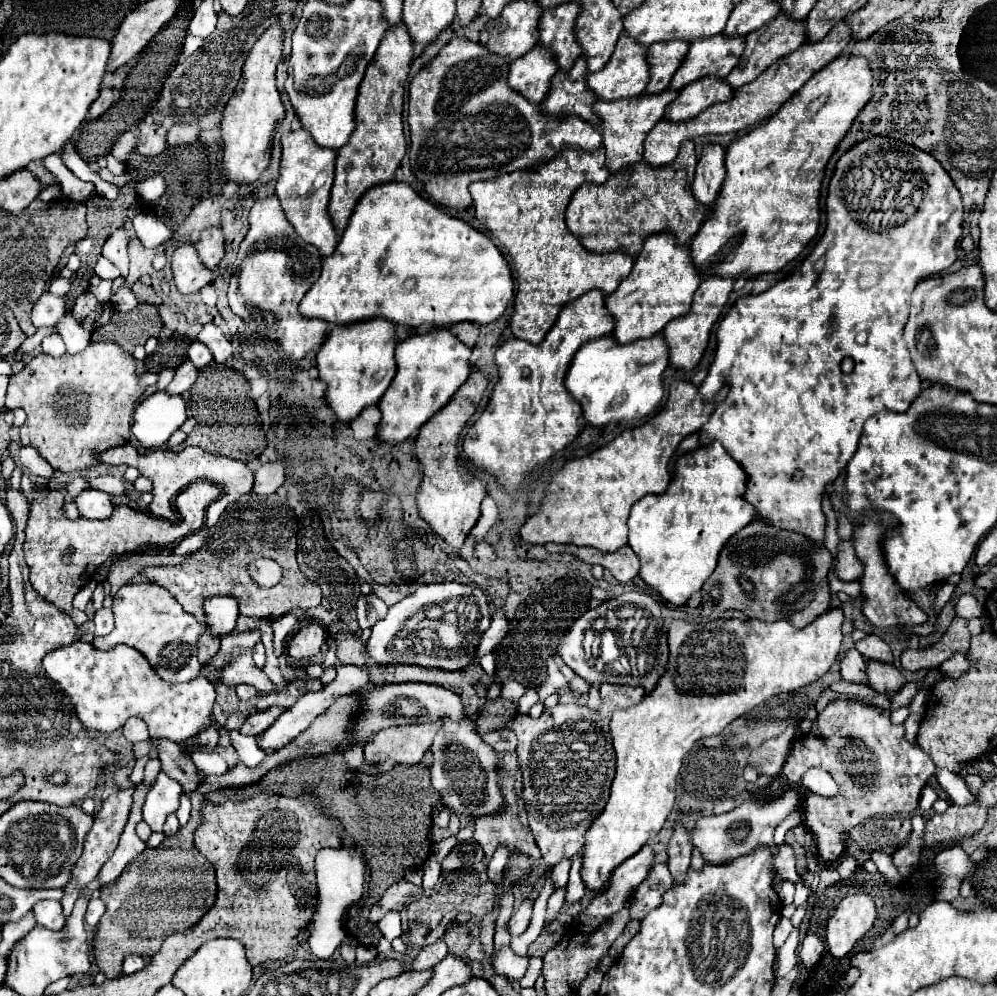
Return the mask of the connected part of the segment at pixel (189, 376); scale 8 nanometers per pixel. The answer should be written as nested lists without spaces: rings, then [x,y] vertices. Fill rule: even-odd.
[[[184,361],[176,371],[174,371],[174,379],[170,381],[170,385],[164,389],[170,395],[178,395],[184,393],[192,387],[192,383],[196,381],[196,367],[190,361]]]

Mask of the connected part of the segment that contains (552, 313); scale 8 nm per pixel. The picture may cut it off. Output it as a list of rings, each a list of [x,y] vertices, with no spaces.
[[[602,147],[594,153],[596,155],[578,155],[578,151],[566,151],[566,155],[560,155],[558,159],[554,159],[554,163],[546,163],[546,167],[516,170],[506,173],[498,179],[478,181],[478,183],[470,185],[478,223],[484,225],[484,229],[508,251],[514,271],[516,271],[518,291],[516,291],[516,299],[514,299],[514,313],[510,319],[510,329],[518,339],[524,339],[532,345],[536,345],[544,339],[548,329],[554,325],[560,309],[568,301],[572,301],[592,289],[600,289],[602,293],[610,295],[612,291],[616,291],[618,283],[630,275],[632,265],[634,265],[634,259],[628,255],[620,255],[620,253],[598,255],[598,253],[586,251],[582,245],[576,243],[576,239],[572,237],[572,233],[568,231],[568,227],[564,223],[564,211],[566,211],[568,201],[574,195],[574,191],[578,191],[584,183],[598,185],[610,177],[606,163],[604,163]]]

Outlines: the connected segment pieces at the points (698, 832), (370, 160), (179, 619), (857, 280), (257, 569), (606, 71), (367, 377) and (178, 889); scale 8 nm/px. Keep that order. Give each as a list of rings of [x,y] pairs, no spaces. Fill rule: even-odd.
[[[812,767],[808,769],[800,783],[796,787],[790,787],[774,797],[758,797],[758,799],[748,799],[748,801],[742,801],[740,805],[736,805],[736,809],[728,811],[728,813],[722,813],[722,815],[710,815],[710,817],[702,817],[696,827],[694,827],[694,833],[692,833],[692,845],[698,847],[704,855],[704,859],[708,863],[726,863],[730,859],[736,859],[738,855],[746,855],[750,851],[754,851],[756,847],[760,845],[769,846],[772,849],[772,855],[774,857],[774,866],[778,875],[782,879],[788,879],[792,883],[796,883],[796,894],[794,896],[793,904],[797,908],[801,903],[805,902],[810,891],[803,886],[800,882],[800,877],[794,869],[796,864],[796,858],[793,850],[790,846],[776,846],[774,844],[774,829],[792,813],[796,811],[800,805],[802,805],[802,799],[806,793],[818,793],[818,795],[826,795],[826,797],[832,797],[838,793],[838,785],[834,781],[834,777],[824,771],[824,769],[818,769],[818,767]]]
[[[398,25],[394,27],[394,31],[386,31],[360,83],[358,97],[356,97],[356,115],[354,115],[356,129],[350,135],[348,143],[338,149],[334,185],[328,203],[328,213],[338,235],[344,233],[348,219],[360,197],[370,187],[394,181],[394,173],[400,167],[402,157],[406,155],[406,139],[402,131],[402,103],[404,103],[404,85],[408,79],[412,57],[414,57],[412,39],[410,35],[406,35],[406,27]]]
[[[144,581],[128,583],[114,595],[112,611],[116,627],[112,633],[104,637],[94,637],[92,645],[96,649],[108,651],[118,643],[136,647],[142,655],[146,655],[150,665],[168,683],[184,683],[200,673],[200,661],[196,657],[196,641],[202,629],[206,627],[200,625],[190,613],[186,613],[182,605],[178,605],[166,589]]]
[[[874,135],[874,137],[868,137],[860,143],[856,143],[838,159],[836,169],[832,173],[832,179],[828,183],[826,217],[828,219],[826,219],[824,235],[820,237],[820,241],[814,245],[814,249],[810,251],[810,255],[804,259],[804,263],[800,265],[800,269],[794,275],[790,275],[782,283],[776,283],[772,289],[768,289],[760,295],[742,297],[732,305],[728,315],[720,321],[720,327],[716,331],[716,337],[718,337],[716,355],[710,365],[708,377],[700,385],[700,393],[706,401],[712,401],[714,393],[722,385],[732,387],[728,397],[716,405],[714,415],[700,429],[700,445],[710,445],[712,441],[720,441],[724,445],[724,449],[730,455],[734,455],[734,459],[738,459],[742,463],[742,467],[746,467],[746,473],[752,475],[752,483],[750,483],[748,491],[744,493],[744,497],[756,507],[756,511],[758,511],[756,519],[766,519],[768,523],[774,523],[776,527],[802,531],[804,535],[810,535],[812,539],[818,539],[818,541],[822,541],[824,525],[826,525],[826,517],[824,517],[824,511],[820,505],[824,487],[838,477],[838,473],[846,467],[846,463],[856,453],[864,421],[882,409],[906,411],[910,407],[910,403],[914,401],[914,397],[918,397],[918,393],[922,389],[922,381],[912,365],[908,347],[902,339],[902,331],[904,331],[904,325],[908,321],[908,311],[910,311],[910,293],[918,285],[920,279],[946,271],[958,259],[956,247],[962,237],[964,207],[962,207],[962,197],[960,197],[952,177],[944,171],[944,167],[930,153],[920,151],[914,145],[904,145],[902,141],[896,141],[890,137]],[[844,357],[854,359],[854,371],[848,375],[840,371],[840,361]],[[796,469],[802,469],[802,473],[804,473],[804,477],[800,481],[792,481],[792,473]]]
[[[258,559],[248,566],[250,577],[260,587],[271,588],[278,584],[282,577],[281,567],[271,559]]]
[[[620,35],[616,49],[604,69],[586,75],[586,85],[596,99],[618,101],[630,99],[644,91],[648,83],[646,51],[638,43],[630,43],[626,35]]]
[[[374,319],[362,327],[346,327],[346,331],[330,331],[328,339],[316,355],[318,379],[326,383],[326,405],[336,415],[338,423],[352,423],[366,407],[376,405],[396,375],[394,361],[394,327]]]
[[[192,795],[192,815],[188,825],[180,827],[172,837],[166,837],[162,847],[144,849],[134,861],[130,861],[122,875],[102,887],[100,899],[106,905],[96,935],[94,935],[94,963],[108,979],[120,975],[122,959],[130,953],[152,957],[160,951],[166,937],[186,931],[196,925],[216,899],[216,875],[214,867],[204,859],[194,843],[192,833],[198,827],[202,795]]]

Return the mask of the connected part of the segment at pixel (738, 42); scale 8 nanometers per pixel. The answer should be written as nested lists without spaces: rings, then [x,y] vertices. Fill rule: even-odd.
[[[716,35],[714,39],[702,39],[702,43],[690,43],[686,57],[668,87],[680,91],[688,83],[702,77],[724,79],[734,69],[734,63],[738,63],[738,55],[742,55],[742,43],[744,39],[726,39],[722,35]]]

